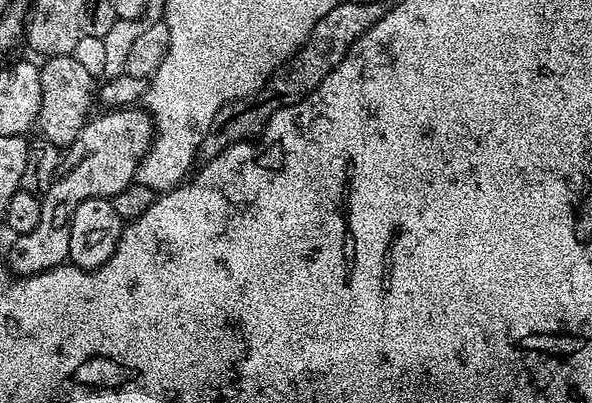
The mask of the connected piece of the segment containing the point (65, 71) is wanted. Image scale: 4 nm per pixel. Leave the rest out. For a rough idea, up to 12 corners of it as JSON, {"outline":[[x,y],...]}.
{"outline":[[72,55],[40,65],[41,136],[68,147],[96,105]]}

